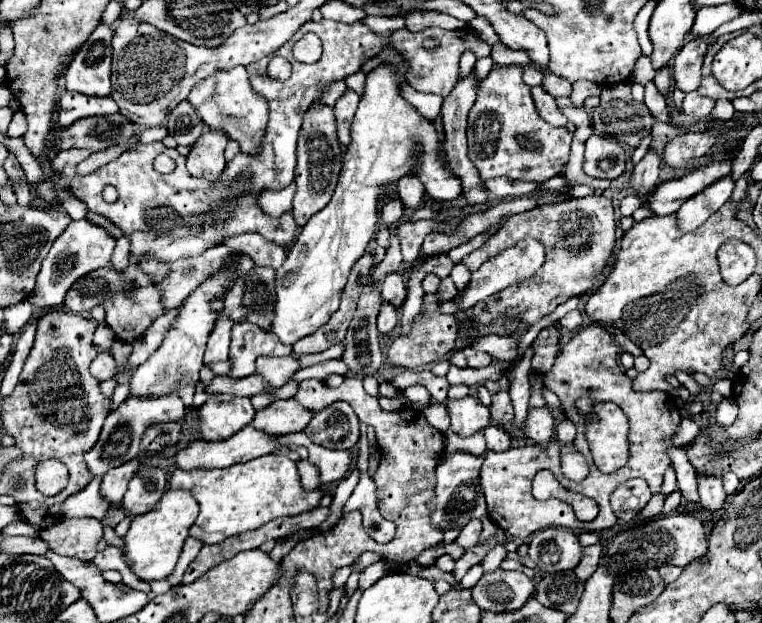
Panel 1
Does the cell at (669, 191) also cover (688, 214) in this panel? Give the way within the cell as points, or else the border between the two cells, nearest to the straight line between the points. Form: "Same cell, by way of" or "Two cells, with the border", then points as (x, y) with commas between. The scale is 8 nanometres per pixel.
Two cells, with the border (674, 215), (687, 199), (693, 197), (694, 194), (701, 193), (702, 190), (706, 189), (706, 186), (718, 181), (718, 178), (728, 176)

